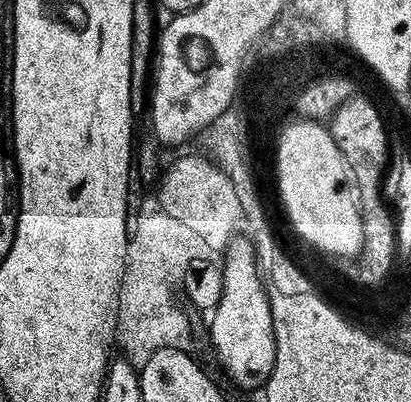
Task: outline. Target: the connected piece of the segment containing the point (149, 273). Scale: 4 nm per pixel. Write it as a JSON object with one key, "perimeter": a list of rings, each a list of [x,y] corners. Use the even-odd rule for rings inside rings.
{"perimeter":[[[149,202],[143,206],[139,214],[138,229],[128,240],[123,280],[120,282],[120,312],[117,314],[119,346],[121,342],[124,359],[136,370],[140,370],[157,350],[165,347],[184,351],[192,349],[193,332],[191,324],[186,314],[179,310],[175,304],[173,292],[175,286],[178,287],[189,274],[190,267],[199,260],[214,261],[216,256],[216,252],[204,242],[204,239],[196,231],[190,229],[180,220],[165,214],[156,203]],[[168,242],[172,245],[171,248],[166,248]]]}

